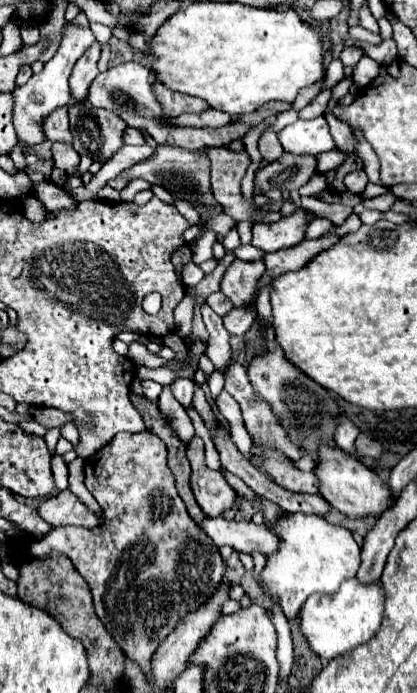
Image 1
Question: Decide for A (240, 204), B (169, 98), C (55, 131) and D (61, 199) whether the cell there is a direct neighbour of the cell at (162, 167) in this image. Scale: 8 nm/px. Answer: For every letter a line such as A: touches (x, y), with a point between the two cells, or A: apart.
A: touches (210, 183)
B: apart
C: apart
D: apart

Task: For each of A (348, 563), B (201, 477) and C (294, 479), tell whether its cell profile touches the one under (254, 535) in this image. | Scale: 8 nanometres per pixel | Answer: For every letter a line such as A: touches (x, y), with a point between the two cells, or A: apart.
A: touches (276, 539)
B: touches (213, 516)
C: apart

